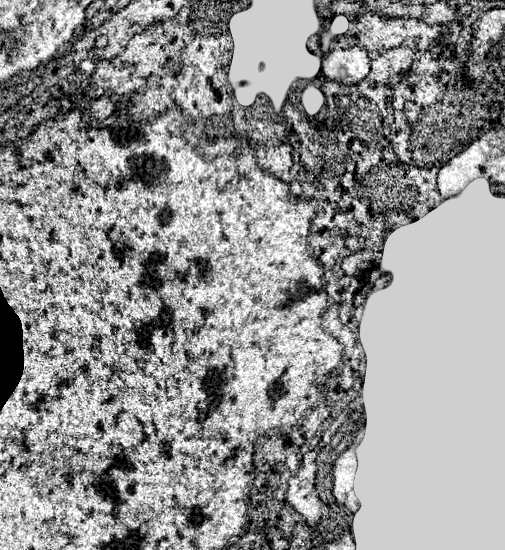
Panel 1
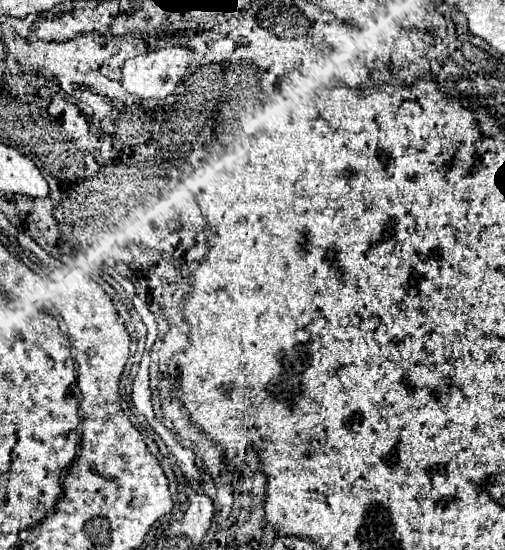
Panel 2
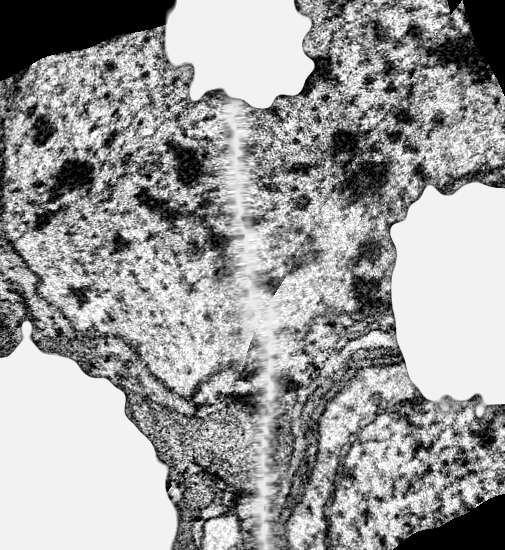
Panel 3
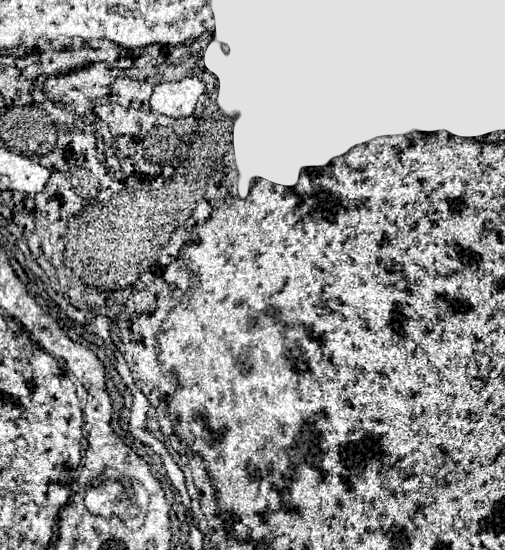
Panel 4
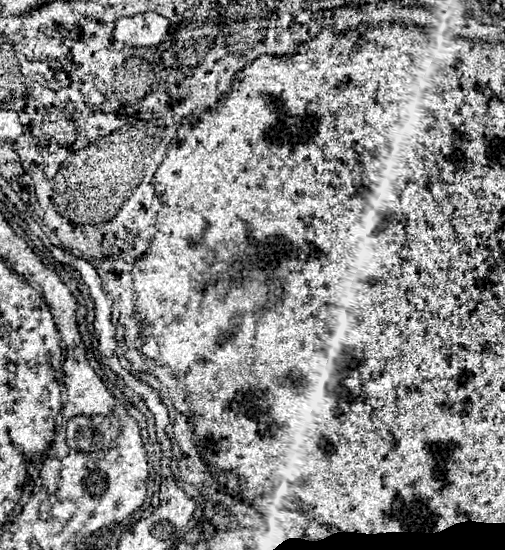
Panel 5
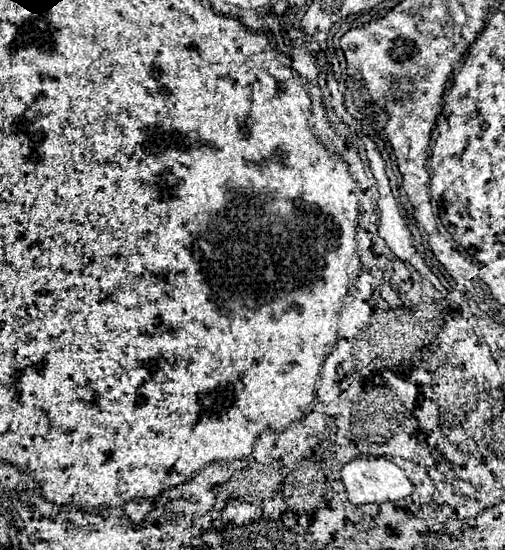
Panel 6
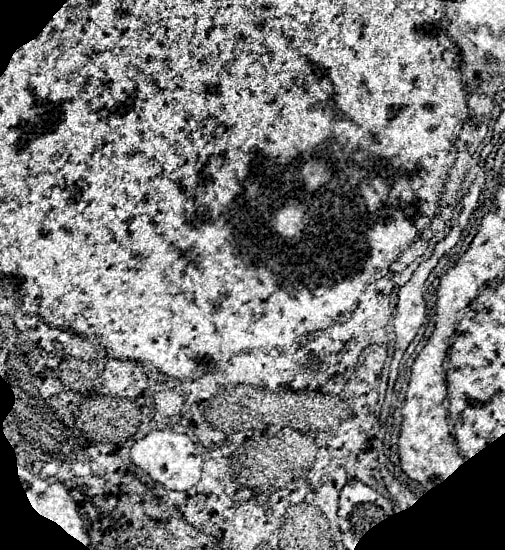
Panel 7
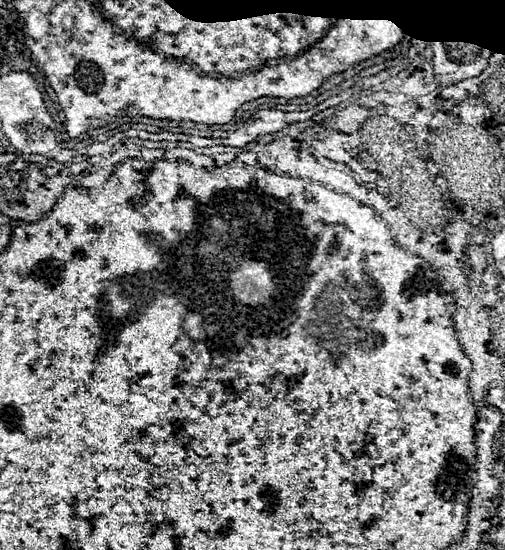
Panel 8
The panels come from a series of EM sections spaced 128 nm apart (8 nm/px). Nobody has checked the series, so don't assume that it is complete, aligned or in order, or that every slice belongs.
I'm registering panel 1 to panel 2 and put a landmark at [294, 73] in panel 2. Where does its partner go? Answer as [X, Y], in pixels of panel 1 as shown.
[208, 65]

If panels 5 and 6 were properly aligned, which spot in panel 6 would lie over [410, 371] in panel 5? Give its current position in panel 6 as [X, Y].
[83, 138]

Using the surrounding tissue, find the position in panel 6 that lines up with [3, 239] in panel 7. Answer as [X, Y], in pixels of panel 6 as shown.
[74, 475]

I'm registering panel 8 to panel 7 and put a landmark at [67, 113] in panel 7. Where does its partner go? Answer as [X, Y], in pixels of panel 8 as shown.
[286, 525]

